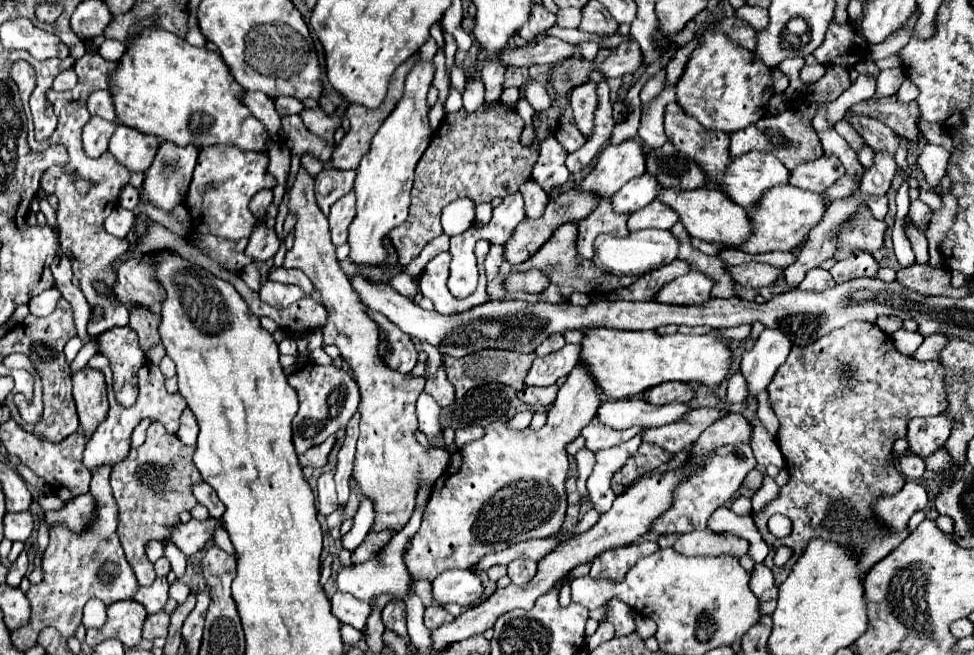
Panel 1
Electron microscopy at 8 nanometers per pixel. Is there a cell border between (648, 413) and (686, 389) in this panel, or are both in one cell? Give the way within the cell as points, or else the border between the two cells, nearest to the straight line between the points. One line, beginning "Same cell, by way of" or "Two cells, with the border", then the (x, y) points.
Two cells, with the border (642, 396), (649, 403), (654, 404), (654, 406), (663, 406), (664, 404), (671, 404), (672, 402), (691, 402)

